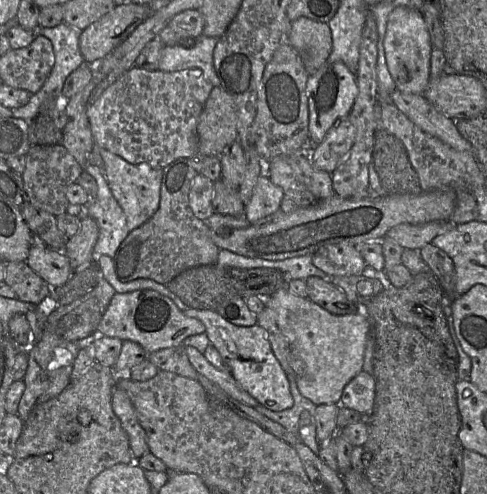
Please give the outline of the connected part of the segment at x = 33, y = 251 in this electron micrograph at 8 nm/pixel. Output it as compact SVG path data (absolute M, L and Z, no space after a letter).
M31 245L27 265L52 289L64 285L71 277L72 268L62 251Z

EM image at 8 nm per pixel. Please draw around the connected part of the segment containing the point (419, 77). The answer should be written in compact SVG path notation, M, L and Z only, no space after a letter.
M399 6L389 14L384 38L384 52L388 71L396 89L404 93L422 95L430 76L432 43L421 12L412 7Z

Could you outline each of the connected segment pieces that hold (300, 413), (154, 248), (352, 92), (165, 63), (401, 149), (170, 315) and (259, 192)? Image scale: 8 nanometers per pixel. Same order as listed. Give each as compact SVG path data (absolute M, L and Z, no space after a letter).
M289 374L289 382L294 404L291 408L283 411L272 411L259 404L255 408L261 414L279 423L288 431L296 434L300 441L311 449L315 454L319 452L319 441L316 432L316 407L310 399L299 391L294 374Z
M178 159L163 168L156 213L130 231L112 257L120 281L144 278L166 285L186 269L217 262L220 249L212 241L211 230L205 221L193 214L189 206L191 182L199 173L189 165L187 159Z
M326 62L315 74L309 75L306 94L309 109L309 137L317 146L324 141L336 122L350 113L358 95L357 75L342 62Z
M204 35L196 38L195 45L186 49L181 46L164 47L158 71L179 72L200 69L204 78L214 87L220 85L213 65L213 53L218 39Z
M386 130L376 131L371 162L387 195L423 192L403 143Z
M153 290L115 293L97 327L98 335L136 342L147 353L183 345L188 336L204 332L205 326L202 322L185 316L172 300Z
M261 176L249 203L245 206L245 218L250 224L277 212L285 197L283 190L268 176Z

